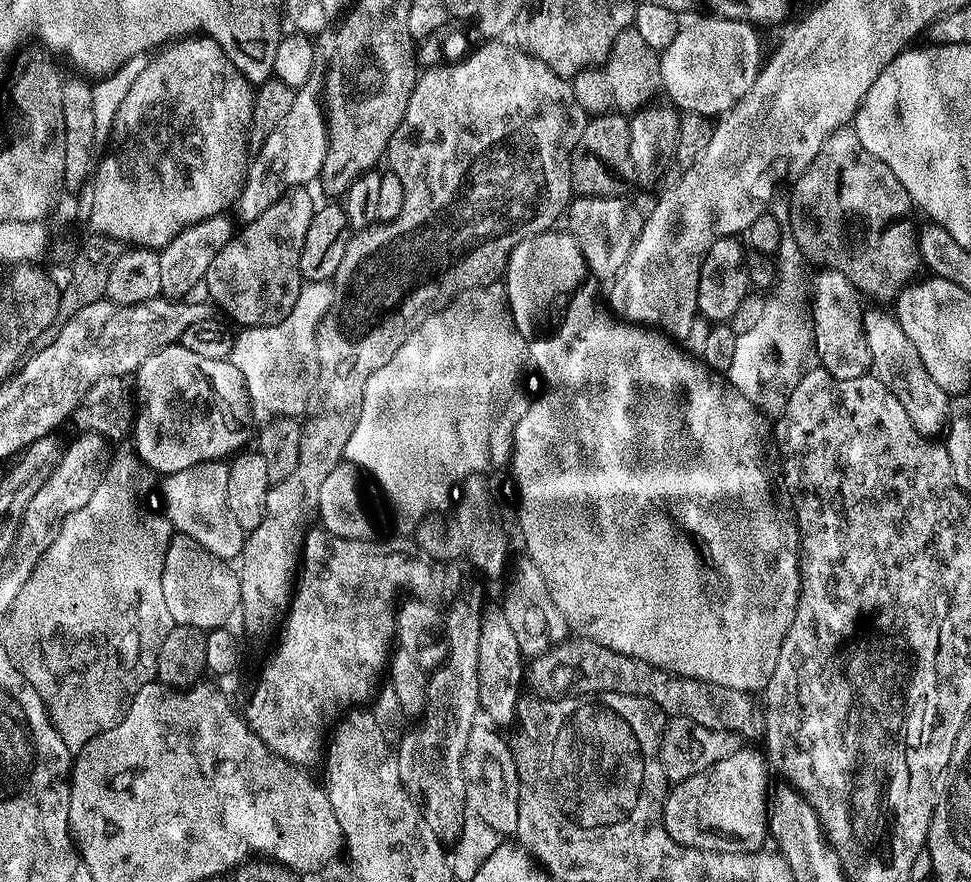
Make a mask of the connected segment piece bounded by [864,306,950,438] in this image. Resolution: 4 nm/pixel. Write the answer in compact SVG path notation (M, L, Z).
M869 307L864 314L864 333L872 359L871 371L888 387L890 394L894 394L894 398L902 402L902 407L910 417L914 430L918 430L918 434L929 438L939 437L950 420L949 393L944 392L942 386L934 382L934 378L930 378L926 366L922 366L922 358L918 358L918 350L914 350L914 342L906 338L895 315L891 311L883 312L880 308L883 307Z

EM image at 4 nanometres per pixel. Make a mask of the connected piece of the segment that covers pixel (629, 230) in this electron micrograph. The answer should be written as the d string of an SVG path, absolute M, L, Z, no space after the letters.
M577 195L568 205L567 231L578 242L582 258L597 281L611 282L623 272L626 258L630 258L630 250L634 250L634 242L639 238L644 225L642 212L626 201L619 196Z

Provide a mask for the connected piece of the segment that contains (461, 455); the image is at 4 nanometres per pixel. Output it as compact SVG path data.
M503 283L458 294L442 311L428 317L382 370L370 374L362 398L362 414L350 434L347 463L372 471L388 495L398 523L415 526L423 517L443 513L456 483L455 488L469 478L479 477L479 472L509 463L512 435L525 409L520 404L520 379L529 364L528 344L512 321Z

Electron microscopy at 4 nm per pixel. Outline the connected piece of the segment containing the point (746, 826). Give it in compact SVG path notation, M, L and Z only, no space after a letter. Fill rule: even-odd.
M744 746L737 747L736 751L731 752L726 758L714 762L714 766L679 781L673 787L676 789L673 792L671 789L665 795L662 823L674 842L691 848L703 848L709 843L708 836L714 835L715 832L721 832L724 836L733 836L736 840L760 840L763 836L769 835L768 810L770 804L766 799L766 792L764 796L764 787L768 784L770 768L765 757L759 751L757 752L752 748L744 748Z

